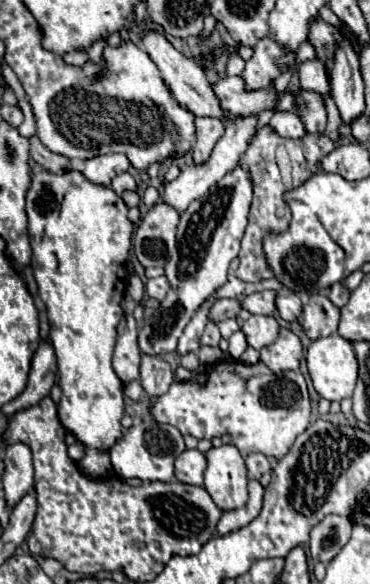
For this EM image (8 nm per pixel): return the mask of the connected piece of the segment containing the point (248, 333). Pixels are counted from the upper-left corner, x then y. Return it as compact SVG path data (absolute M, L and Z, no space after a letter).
M249 316L243 322L241 330L243 330L245 338L247 338L247 344L253 346L255 350L259 350L263 346L269 346L277 338L279 324L271 316Z

